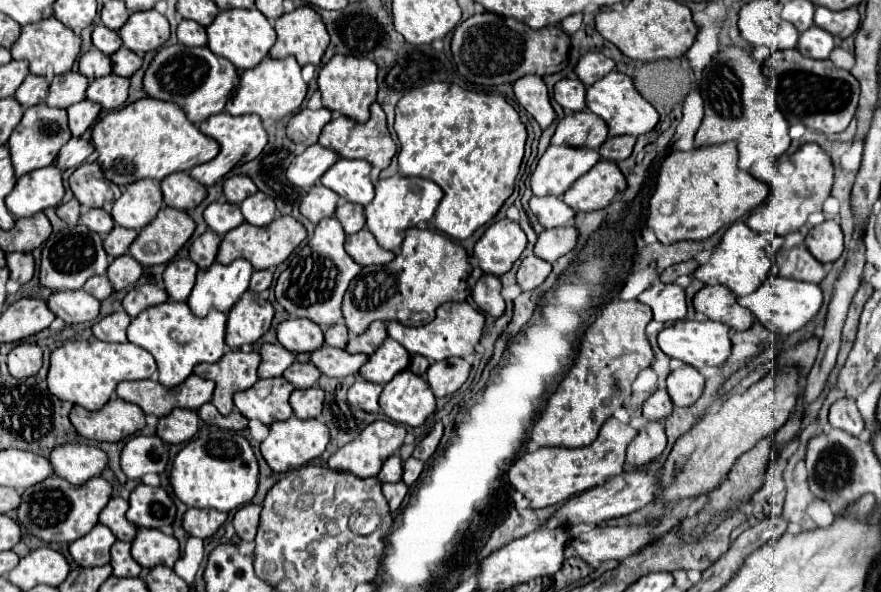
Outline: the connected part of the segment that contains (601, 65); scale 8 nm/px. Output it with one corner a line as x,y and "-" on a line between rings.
588,52
588,54
584,54
578,60
578,66
576,66
578,80
584,86
590,86
596,80
604,78
610,70
614,70
614,62
610,58
606,58
604,54
600,54
600,52

